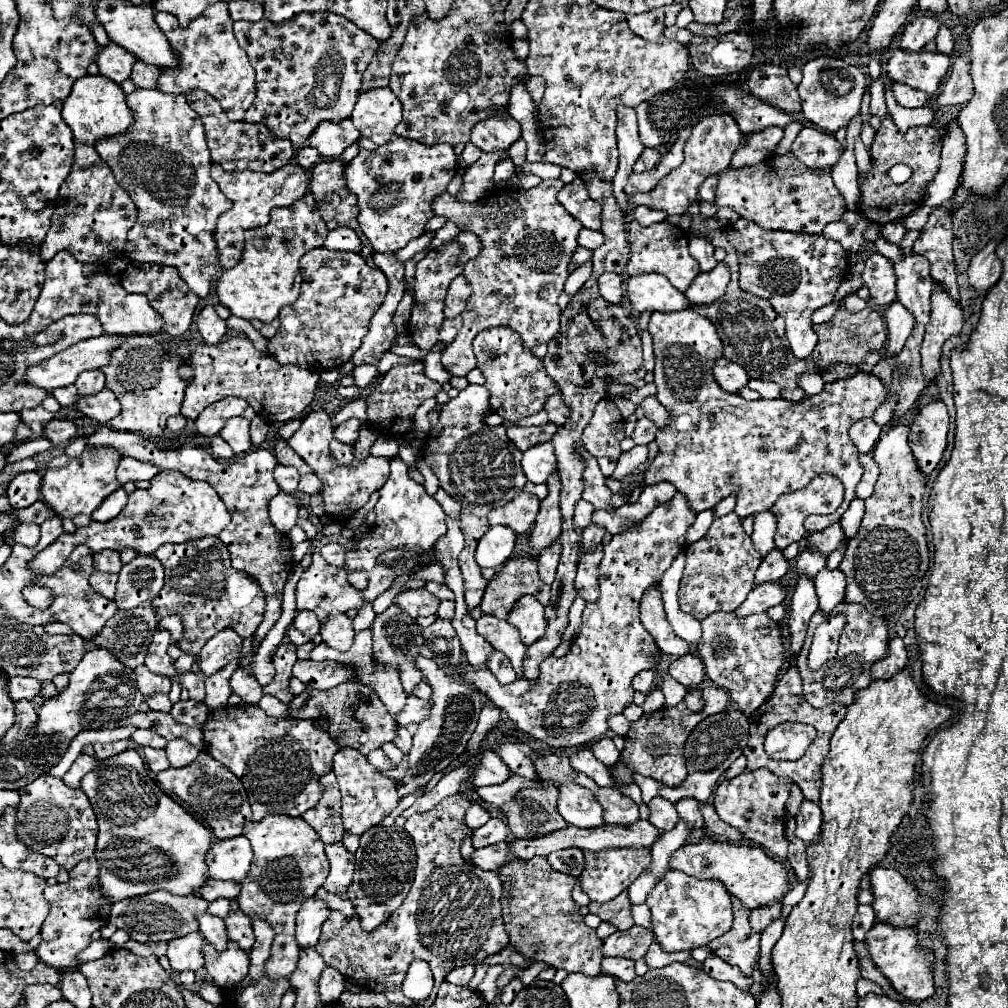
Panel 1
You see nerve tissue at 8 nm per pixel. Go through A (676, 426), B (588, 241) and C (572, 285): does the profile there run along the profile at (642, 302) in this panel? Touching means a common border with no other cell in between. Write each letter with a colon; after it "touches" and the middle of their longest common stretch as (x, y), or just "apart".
A: touches (670, 312)
B: apart
C: apart

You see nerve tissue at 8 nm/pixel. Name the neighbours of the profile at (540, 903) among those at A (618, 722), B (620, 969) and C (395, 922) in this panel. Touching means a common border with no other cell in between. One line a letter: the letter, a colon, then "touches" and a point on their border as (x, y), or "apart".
A: apart
B: touches (601, 963)
C: touches (503, 921)

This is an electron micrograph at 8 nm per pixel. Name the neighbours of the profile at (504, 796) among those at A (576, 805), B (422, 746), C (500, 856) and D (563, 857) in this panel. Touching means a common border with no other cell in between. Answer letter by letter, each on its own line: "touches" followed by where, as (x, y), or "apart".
A: apart
B: apart
C: apart
D: apart

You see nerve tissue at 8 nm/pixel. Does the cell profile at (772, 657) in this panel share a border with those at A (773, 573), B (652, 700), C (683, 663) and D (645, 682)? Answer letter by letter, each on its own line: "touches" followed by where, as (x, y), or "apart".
A: apart
B: apart
C: touches (703, 663)
D: apart

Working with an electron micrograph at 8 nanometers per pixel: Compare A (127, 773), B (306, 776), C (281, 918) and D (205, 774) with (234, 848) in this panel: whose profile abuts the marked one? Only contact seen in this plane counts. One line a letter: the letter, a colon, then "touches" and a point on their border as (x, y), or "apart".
A: touches (205, 861)
B: apart
C: touches (252, 856)
D: touches (228, 838)

